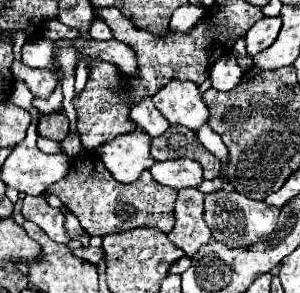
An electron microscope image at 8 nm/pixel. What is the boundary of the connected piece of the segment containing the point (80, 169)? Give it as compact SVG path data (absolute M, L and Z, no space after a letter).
M93 152L73 158L67 176L49 186L47 192L55 194L79 218L83 230L91 236L107 236L113 232L133 230L137 226L157 226L161 232L169 234L175 226L173 208L177 190L155 182L149 170L143 170L137 182L121 184L111 178L99 156L95 156Z

